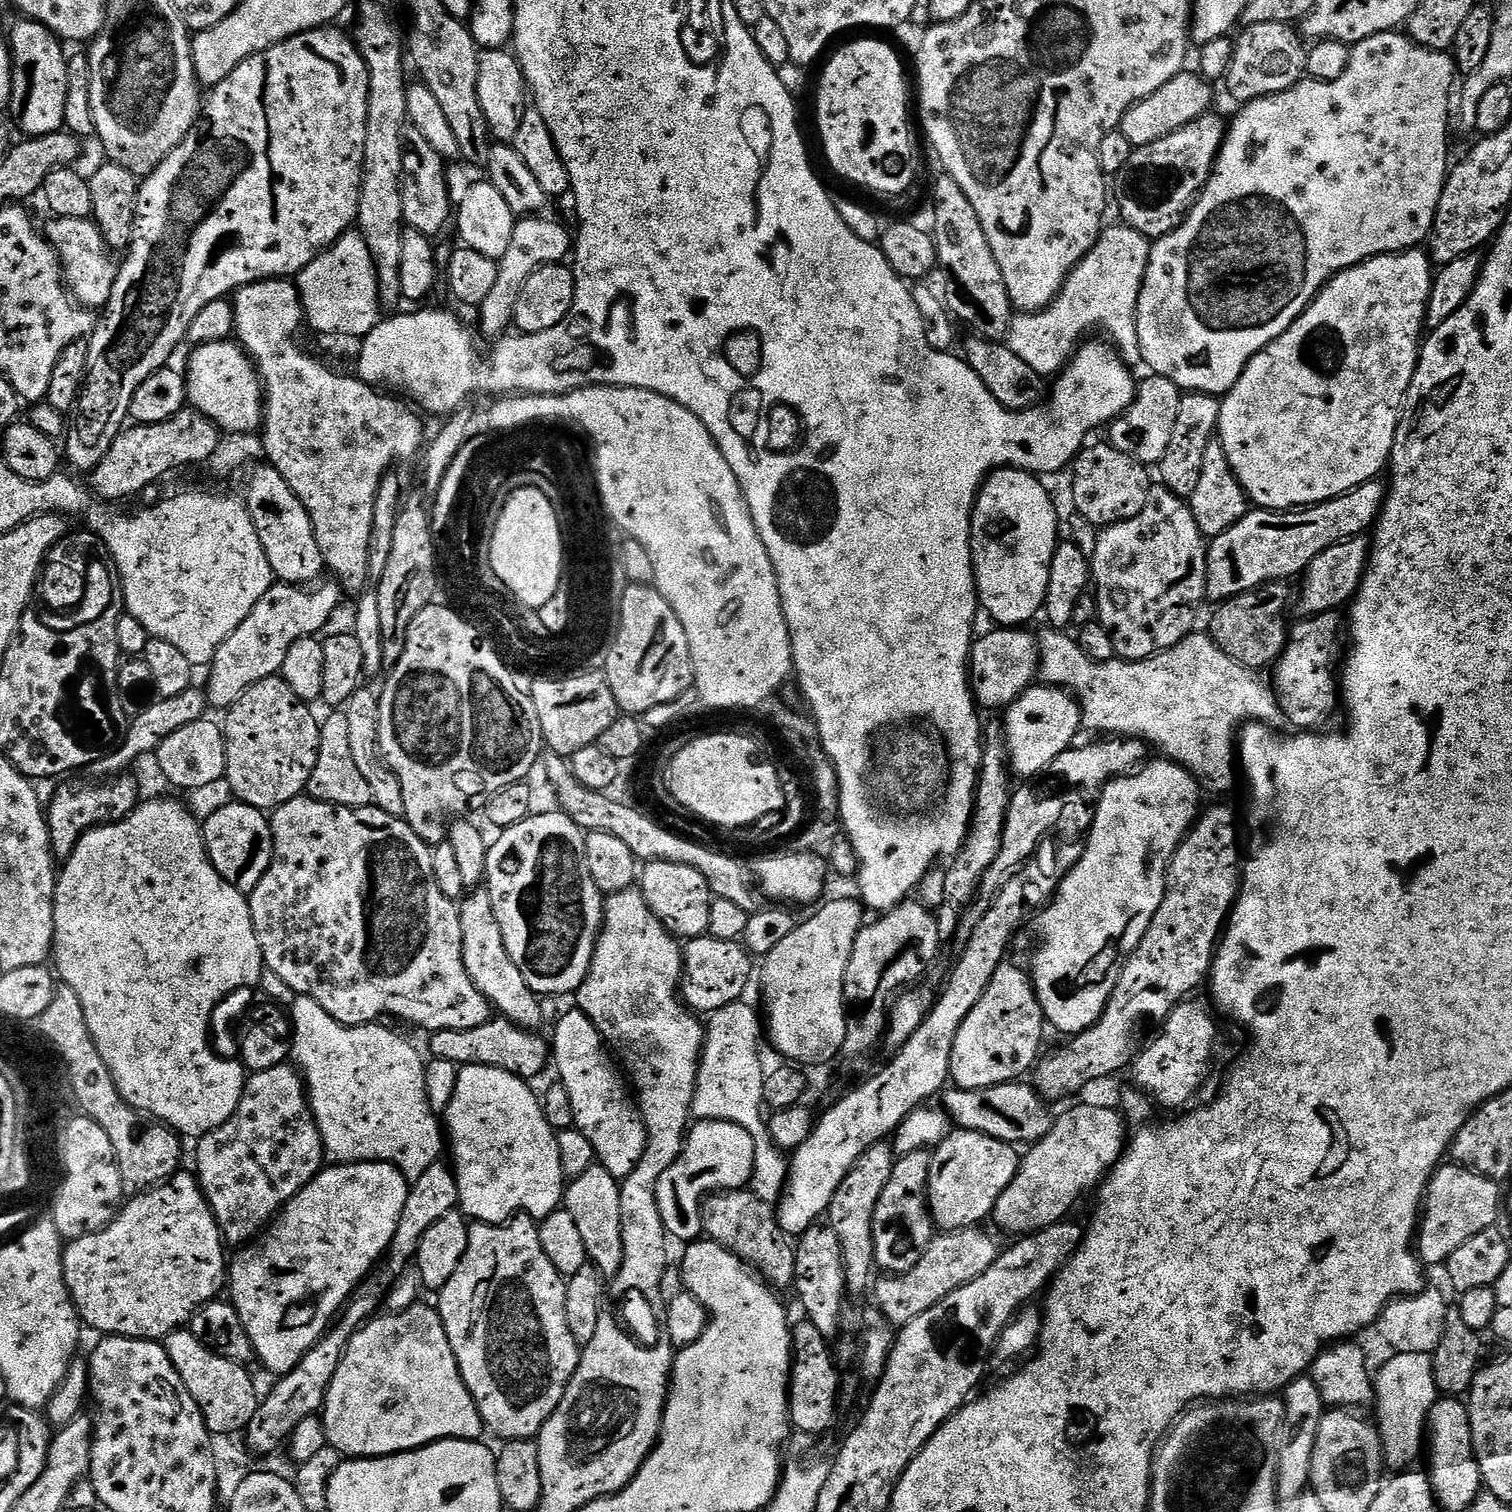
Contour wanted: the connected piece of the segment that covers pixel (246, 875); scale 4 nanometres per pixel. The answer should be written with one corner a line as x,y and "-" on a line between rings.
231,803
222,805
217,812
209,814
208,821
203,821
204,848
208,852
208,861
212,863
214,870
218,870
221,878
247,894
254,886
258,886
262,874
266,874
272,861
272,826
269,817
261,809
251,808
249,804

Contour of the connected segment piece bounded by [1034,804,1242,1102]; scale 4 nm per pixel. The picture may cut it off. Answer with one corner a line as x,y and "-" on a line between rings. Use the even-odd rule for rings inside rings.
1216,804
1203,812
1204,809
1195,817
1168,863
1164,897
1146,934
1125,959
1104,1013
1096,1024
1076,1033
1064,1042
1068,1044
1054,1049
1035,1065
1034,1087
1045,1101
1072,1096
1087,1086
1088,1079
1100,1080
1118,1071
1124,1059
1125,1064
1129,1059
1128,1047
1136,1024
1142,1023
1144,1016
1167,1016
1181,1000
1191,997
1199,984
1205,983
1228,913
1240,890
1242,852
1236,849
1235,814
1224,804

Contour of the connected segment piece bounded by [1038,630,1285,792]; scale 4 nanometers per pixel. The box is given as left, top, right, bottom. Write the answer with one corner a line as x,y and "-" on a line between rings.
1047,630
1038,636
1038,676
1043,683
1072,693
1080,706
1082,724
1100,734
1115,734
1120,738
1139,738
1145,745
1161,748
1163,755
1174,760
1201,781
1209,780
1216,792
1228,792
1236,784
1238,764
1234,759
1234,741
1238,729
1248,722
1269,726
1285,723
1276,701
1276,693
1267,683
1259,680
1251,668
1244,668
1230,654
1226,654
1212,641
1211,635
1193,631
1178,646
1167,648
1157,656
1145,660
1092,661
1079,648
1072,636
1063,631

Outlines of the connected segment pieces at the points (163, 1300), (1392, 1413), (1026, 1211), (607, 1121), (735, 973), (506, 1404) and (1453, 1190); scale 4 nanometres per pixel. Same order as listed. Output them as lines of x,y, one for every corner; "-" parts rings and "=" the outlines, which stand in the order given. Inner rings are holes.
177,1174
167,1182
133,1196
136,1197
117,1211
111,1223
100,1231
73,1239
63,1249
64,1287
77,1317
87,1327
89,1324
97,1328
100,1334
160,1342
168,1333
177,1331
197,1305
211,1301
217,1295
215,1292
220,1283
223,1285
226,1280
225,1245
195,1175
=
1393,1353
1385,1359
1383,1366
1373,1377
1374,1397
1376,1406
1376,1420
1374,1419
1381,1444
1381,1457
1383,1465
1392,1472
1401,1472
1409,1469
1411,1464
1421,1455
1422,1445
1426,1434
1428,1412
1438,1399
1438,1391
1434,1383
1431,1355
1418,1353
=
1080,1104
1077,1108
1062,1113
1061,1116
1057,1115
1050,1131
1023,1153
1020,1173
1016,1175
1014,1182
1010,1182
1010,1186
1006,1186
1006,1190
992,1207
991,1223
996,1223
1004,1232
1031,1234
1065,1219
1069,1215
1068,1211
1107,1176
1124,1152
1126,1120
1117,1109
1116,1112
1112,1108
1099,1108
1096,1104
=
571,1011
561,1014
556,1029
550,1035
550,1056
554,1061
554,1068
556,1064
557,1074
560,1075
559,1083
569,1095
575,1129
589,1140
595,1159
600,1165
612,1176
623,1178
636,1169
644,1148
648,1145
644,1122
640,1119
637,1105
617,1065
608,1061
610,1052
600,1036
600,1031
590,1022
586,1013
=
707,934
697,936
691,941
689,948
682,952
682,968
686,973
687,982
681,983
678,988
683,1003
693,1013
711,1014
722,1006
732,1004
741,999
748,988
748,979
752,976
753,957
743,943
735,940
720,941
=
517,1214
502,1224
473,1223
468,1230
466,1250
462,1254
455,1270
453,1270
452,1276
438,1289
438,1295
440,1295
438,1311
445,1330
445,1336
449,1342
449,1348
460,1371
462,1382
468,1388
468,1394
471,1396
471,1400
479,1412
485,1429
489,1433
493,1432
494,1435
501,1436
499,1438
501,1441
531,1441
539,1433
540,1427
544,1425
544,1421
547,1420
550,1405
560,1399
564,1392
564,1385
568,1383
568,1380
572,1377
574,1370
578,1366
582,1348
574,1338
566,1318
566,1306
564,1305
566,1302
565,1287
565,1277
560,1275
559,1270
546,1258
546,1252
542,1250
537,1221
529,1215
=
1454,1162
1449,1165
1443,1165
1433,1173
1425,1193
1424,1209
1416,1236
1416,1252
1425,1265
1443,1265
1462,1242
1498,1222
1499,1183

